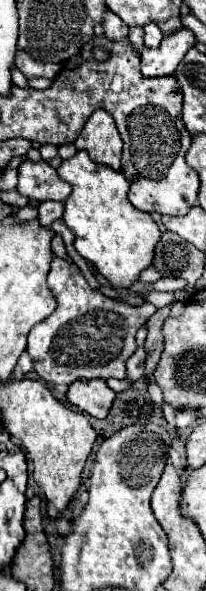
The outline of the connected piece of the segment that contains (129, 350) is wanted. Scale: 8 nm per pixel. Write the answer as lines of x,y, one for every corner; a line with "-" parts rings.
55,257
51,263
49,285
51,285
53,295
57,299
57,309
47,319
37,323
29,331
29,343
27,343
27,353
33,359
33,369
37,371
37,375
43,381
53,383
53,385
57,385
57,383
71,385
77,379
95,379
95,377
125,379
127,377
125,363
137,349
135,333
137,333
139,325
143,325
157,308
148,302
141,307
133,307
133,305
127,305
123,301
113,301
113,299
105,297
101,291
89,287
81,269
75,263
69,263
69,261
59,259
59,257

